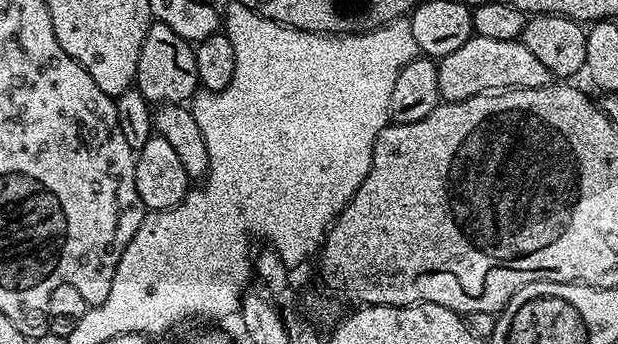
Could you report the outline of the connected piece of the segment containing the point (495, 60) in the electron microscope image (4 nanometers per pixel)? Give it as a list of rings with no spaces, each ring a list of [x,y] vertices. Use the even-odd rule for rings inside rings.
[[[478,35],[459,45],[455,53],[440,56],[437,72],[439,96],[447,103],[458,103],[476,95],[508,91],[514,87],[527,89],[548,87],[555,79],[555,76],[531,54],[531,49],[527,49],[527,45],[523,45],[520,39],[494,41],[491,37]]]

